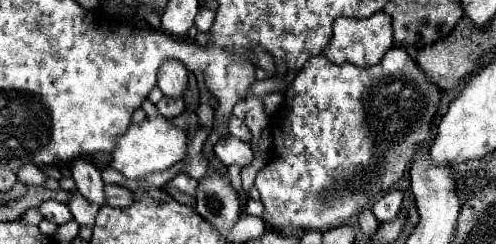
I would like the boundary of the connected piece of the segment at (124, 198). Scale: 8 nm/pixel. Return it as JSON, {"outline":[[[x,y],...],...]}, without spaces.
{"outline":[[[105,185],[105,195],[107,195],[107,205],[113,207],[129,207],[133,203],[133,193],[121,185]]]}

